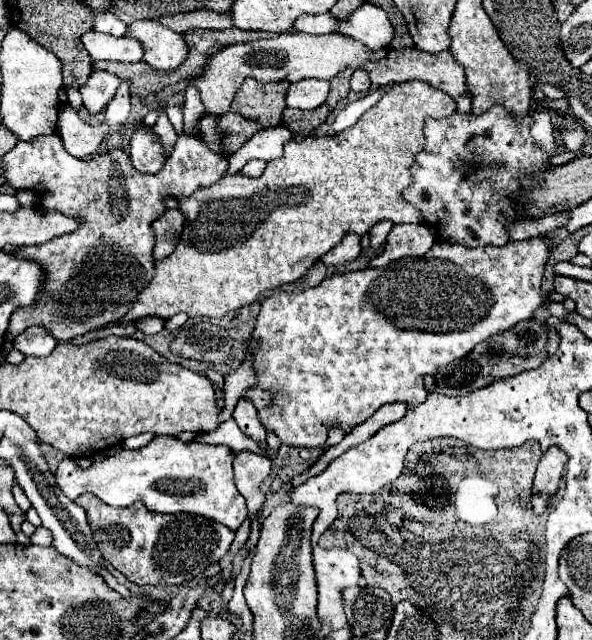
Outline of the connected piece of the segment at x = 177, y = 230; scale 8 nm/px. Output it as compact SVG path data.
M179 209L165 211L165 215L153 223L153 229L157 235L153 257L165 259L165 255L171 255L175 251L177 241L183 233L183 213Z

